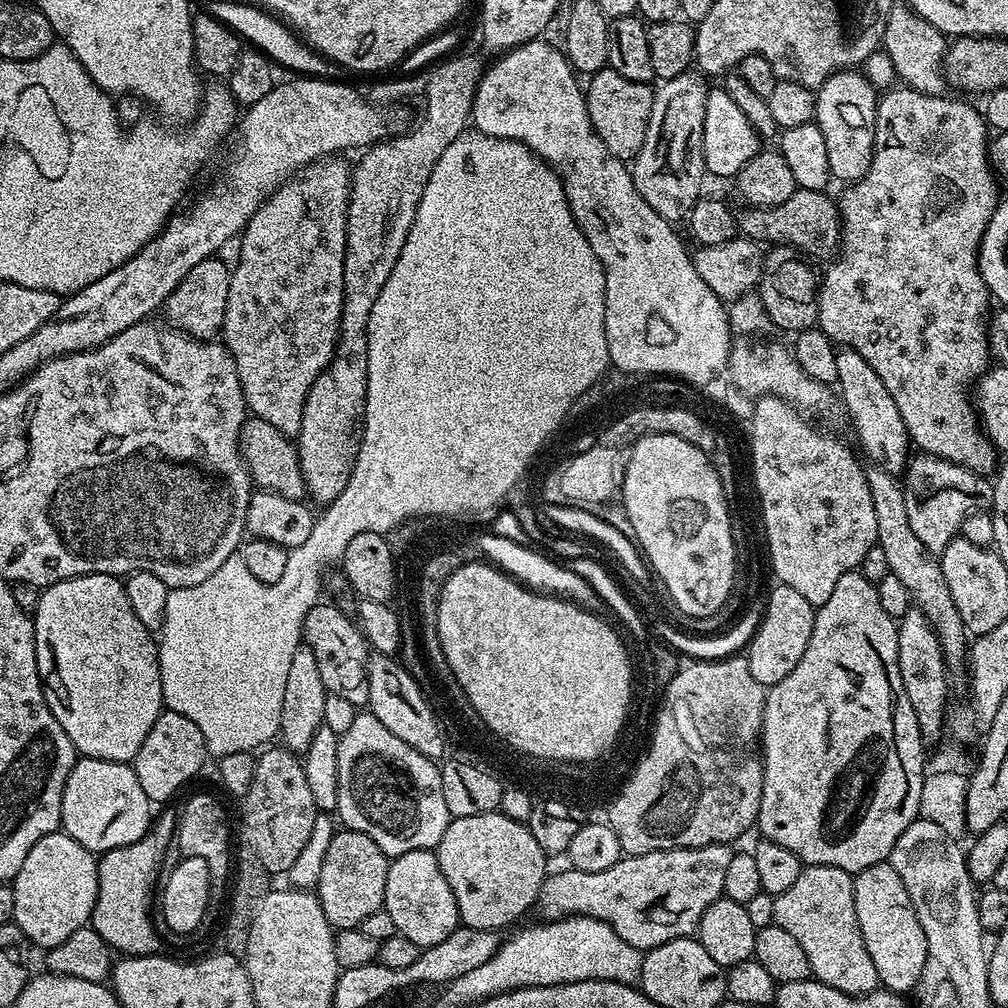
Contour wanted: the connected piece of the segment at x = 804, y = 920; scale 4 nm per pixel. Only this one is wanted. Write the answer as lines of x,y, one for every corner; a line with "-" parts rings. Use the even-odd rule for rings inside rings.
834,866
801,867
794,886
774,899
774,923
801,944
815,979
851,996
864,996
877,991
880,979
874,962
870,962
866,942
862,942
862,930
854,910
853,879
853,873

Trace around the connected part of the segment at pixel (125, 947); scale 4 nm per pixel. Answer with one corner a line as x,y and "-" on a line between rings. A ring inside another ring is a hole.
148,832
142,834
138,842
103,853
96,865
96,873
98,894
90,927
106,941
109,948
124,956
157,955
161,951
160,936
152,925
152,912
154,916
154,893
158,881
152,876
152,840
148,838

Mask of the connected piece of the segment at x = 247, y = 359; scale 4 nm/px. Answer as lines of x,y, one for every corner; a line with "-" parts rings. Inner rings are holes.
324,158
313,162
307,168
295,173
284,181
267,200
261,204
239,237
240,261
230,272
230,290
226,298
226,314
222,329
222,343
227,348
238,370
238,378
242,386
244,403
251,415
262,418
274,426
284,436
294,438
300,432
302,420
302,406
306,402
306,394
314,384
314,378
322,374
324,367
332,361
336,349
336,339
340,333
340,319
342,318
342,298
344,297
344,251
346,250
346,218
348,217
348,195
352,189
352,173
349,165
344,165
340,158

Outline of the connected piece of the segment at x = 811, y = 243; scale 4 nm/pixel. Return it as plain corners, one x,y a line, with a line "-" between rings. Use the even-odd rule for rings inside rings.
797,188
794,195
786,198
786,202
773,208
745,207
743,209
745,212
741,211
738,216
739,235
768,246
790,244
797,252
808,258
835,257
840,247
842,225
837,201
833,197
831,200
828,195
827,191

